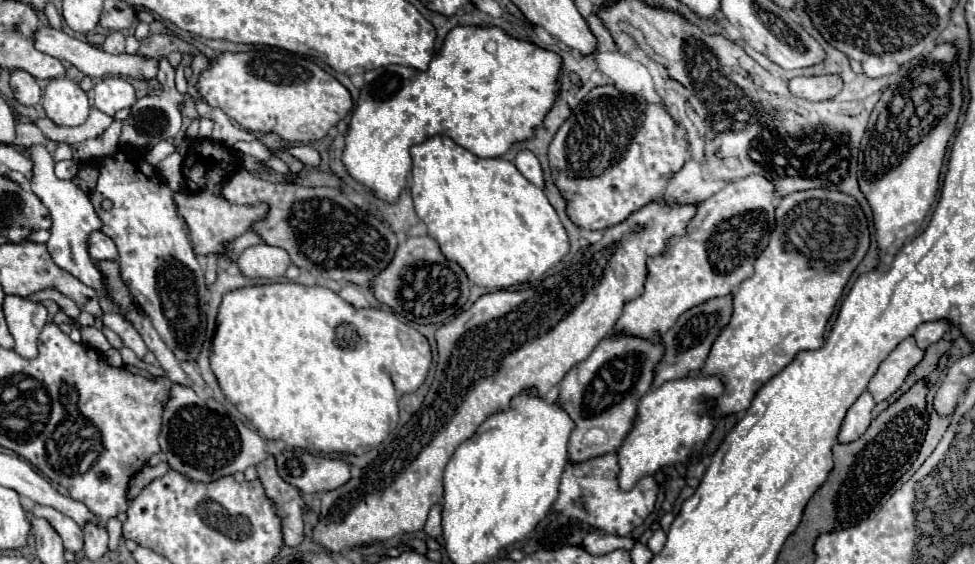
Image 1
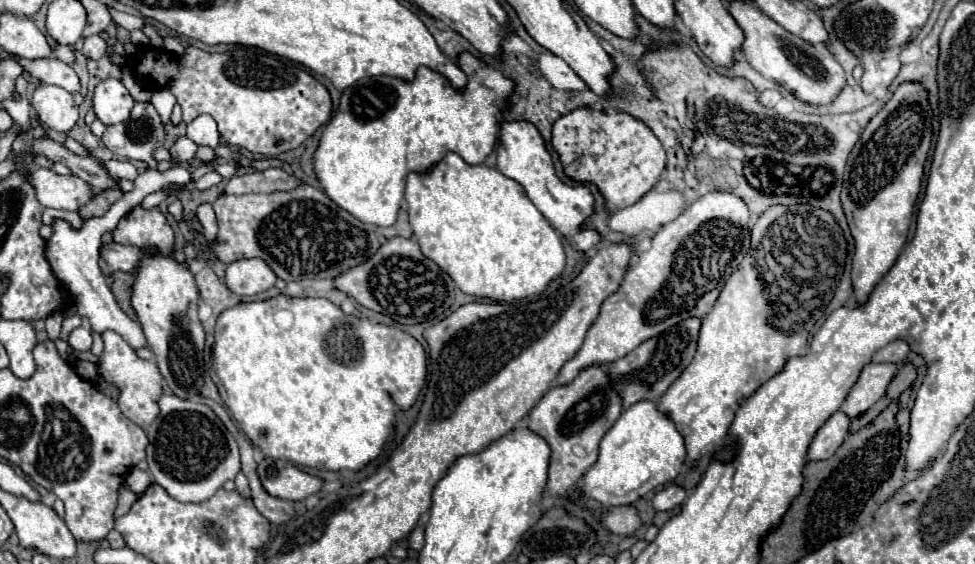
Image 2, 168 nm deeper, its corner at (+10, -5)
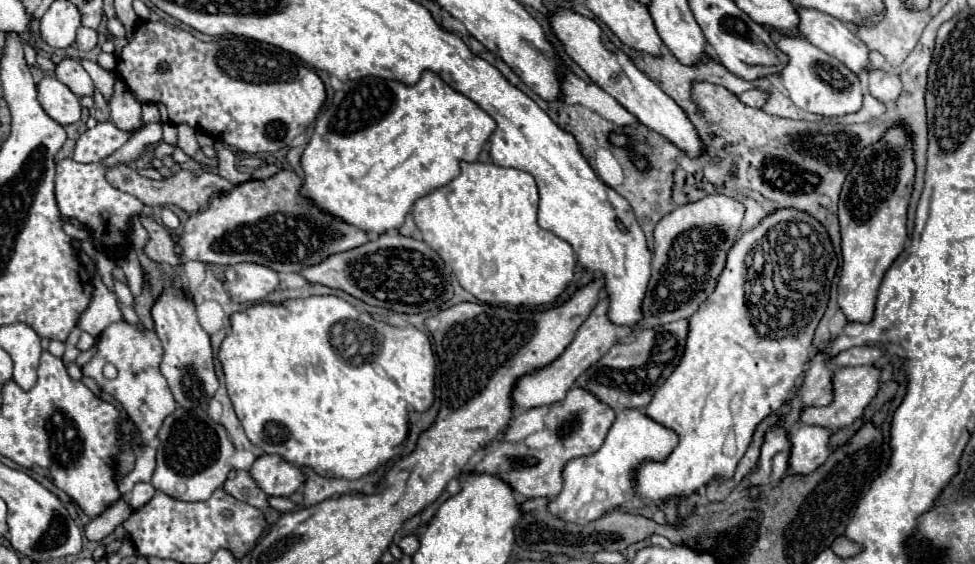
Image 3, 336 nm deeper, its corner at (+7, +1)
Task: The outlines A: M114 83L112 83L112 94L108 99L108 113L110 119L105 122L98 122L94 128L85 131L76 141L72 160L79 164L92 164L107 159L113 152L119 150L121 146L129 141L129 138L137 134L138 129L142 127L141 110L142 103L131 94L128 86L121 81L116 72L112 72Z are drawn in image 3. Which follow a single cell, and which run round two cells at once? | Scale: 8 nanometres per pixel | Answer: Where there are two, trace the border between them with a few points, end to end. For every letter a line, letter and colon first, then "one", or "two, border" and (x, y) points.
A: two, border (109, 120), (123, 130), (137, 129)

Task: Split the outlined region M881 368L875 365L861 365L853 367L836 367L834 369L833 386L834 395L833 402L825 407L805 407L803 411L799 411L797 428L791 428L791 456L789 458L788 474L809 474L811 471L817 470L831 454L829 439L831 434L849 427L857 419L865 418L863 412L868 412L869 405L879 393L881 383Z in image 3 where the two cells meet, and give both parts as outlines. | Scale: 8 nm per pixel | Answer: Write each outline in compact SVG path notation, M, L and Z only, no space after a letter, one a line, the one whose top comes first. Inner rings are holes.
M875 365L836 367L833 377L833 402L825 407L805 407L803 411L798 412L798 415L801 415L798 422L826 426L829 430L837 432L840 428L849 427L857 419L865 418L865 415L863 415L865 408L868 412L870 403L876 398L876 394L879 393L881 372L881 368L876 368Z
M797 422L791 428L791 456L788 474L809 474L817 470L831 454L829 439L834 432L826 426Z

